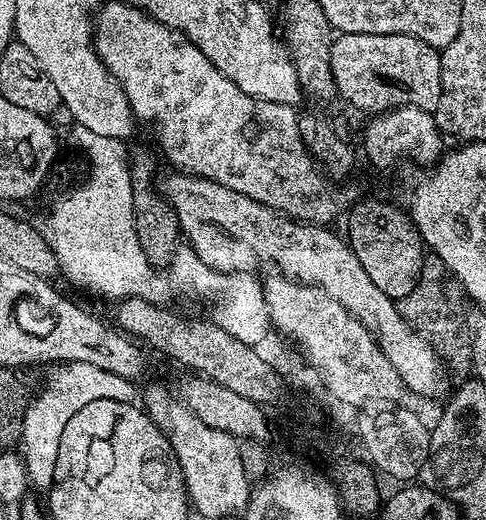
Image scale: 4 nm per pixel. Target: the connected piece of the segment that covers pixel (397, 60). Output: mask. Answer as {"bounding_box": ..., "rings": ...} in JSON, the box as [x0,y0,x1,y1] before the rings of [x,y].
{"bounding_box":[330,33,442,113],"rings":[[[376,33],[339,34],[330,47],[334,89],[358,111],[381,113],[397,107],[419,107],[433,113],[440,105],[442,88],[442,57],[439,48],[407,35],[377,35]]]}

